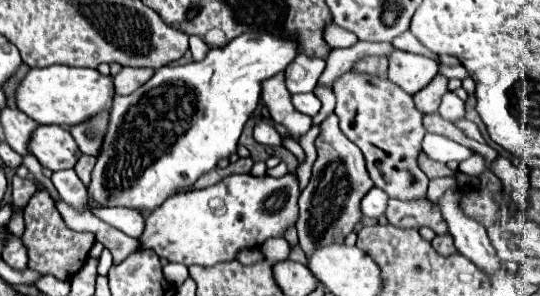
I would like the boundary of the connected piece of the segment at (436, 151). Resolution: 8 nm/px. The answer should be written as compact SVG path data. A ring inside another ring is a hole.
M426 134L424 140L422 140L422 150L430 160L446 164L450 160L462 160L460 150L466 150L466 148L460 146L460 144L454 144L452 140L446 140L444 136Z

